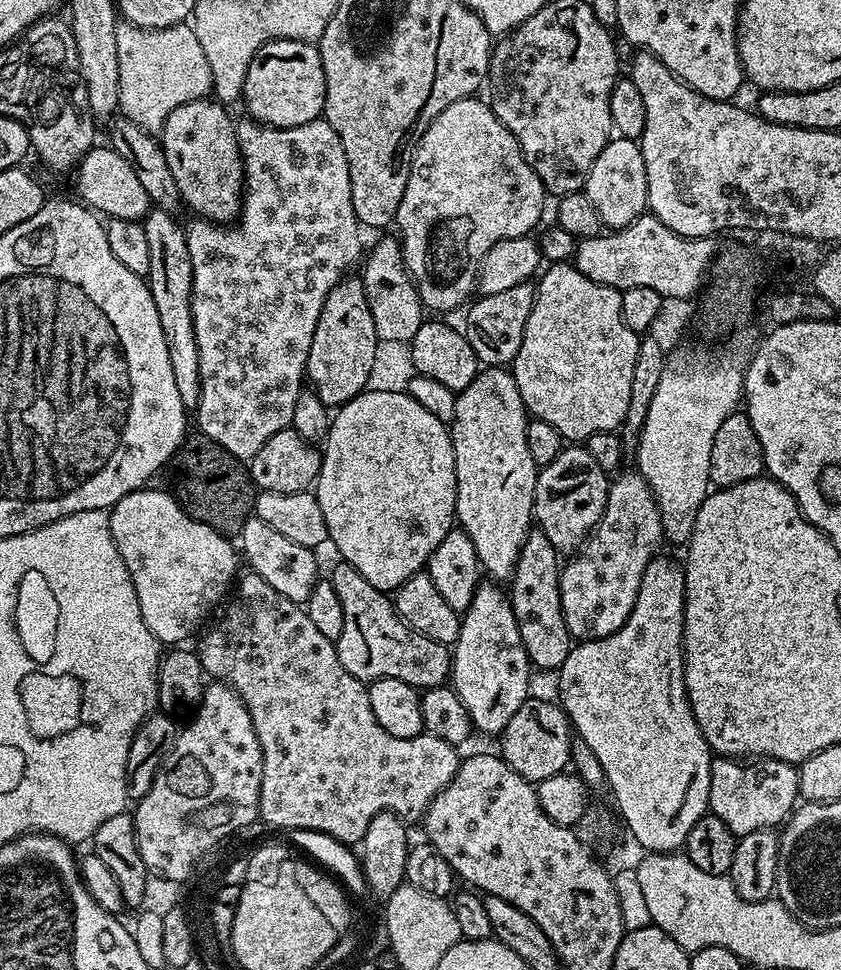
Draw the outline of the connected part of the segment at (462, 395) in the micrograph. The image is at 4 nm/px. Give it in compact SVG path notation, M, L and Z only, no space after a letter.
M488 366L477 372L474 382L466 390L456 393L454 418L450 425L454 458L456 459L456 518L459 527L474 542L476 557L481 569L489 572L496 582L511 581L512 569L518 562L518 554L533 527L535 506L535 482L538 466L530 458L526 446L526 430L529 422L528 409L518 394L518 382L504 366Z

